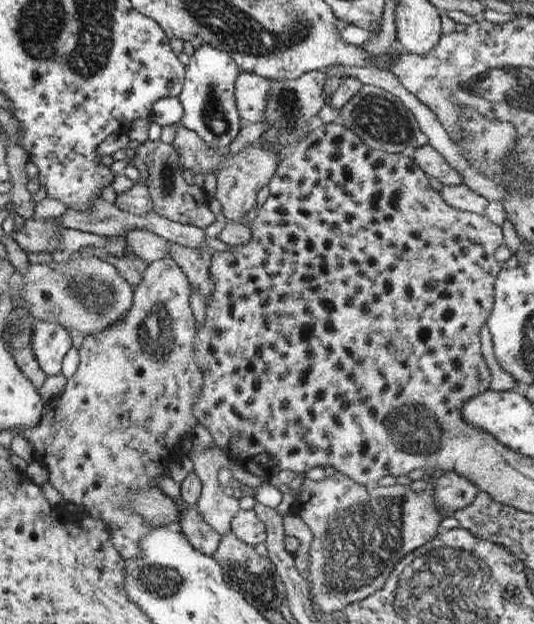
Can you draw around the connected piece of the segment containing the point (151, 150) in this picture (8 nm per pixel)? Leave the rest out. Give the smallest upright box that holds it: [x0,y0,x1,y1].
[131,140,214,229]

